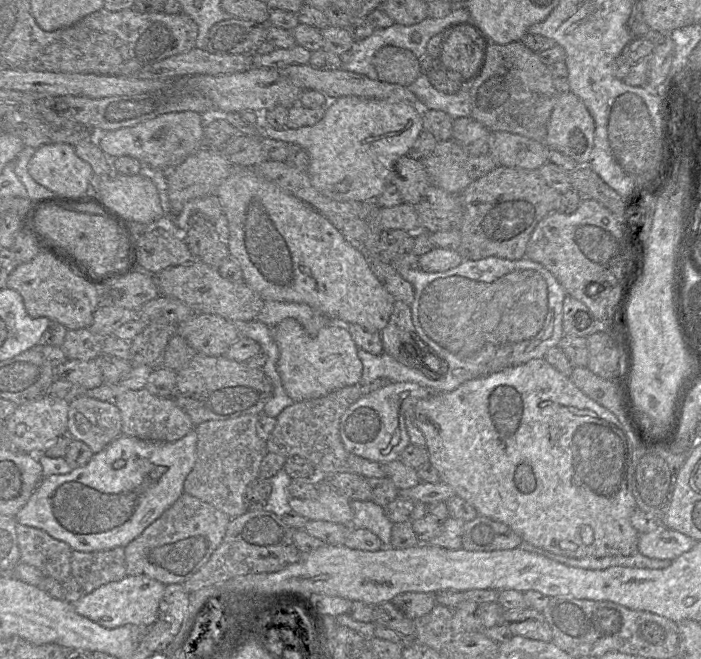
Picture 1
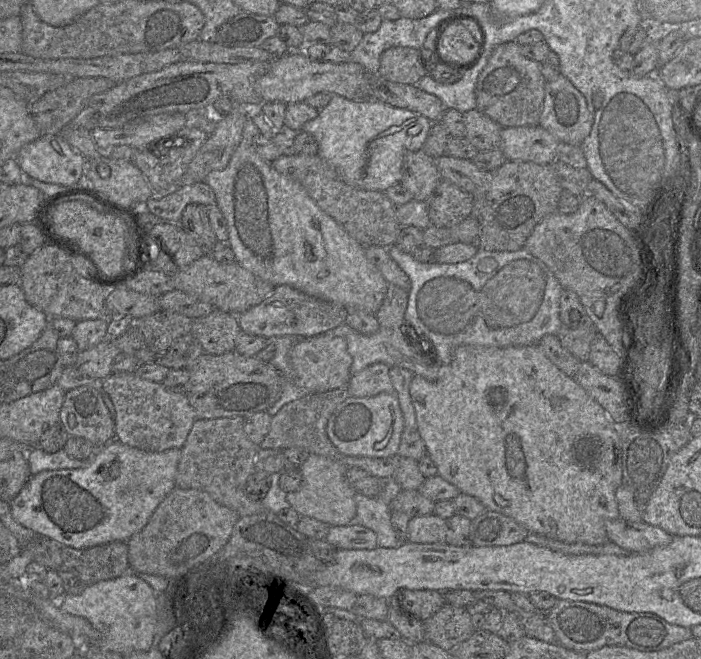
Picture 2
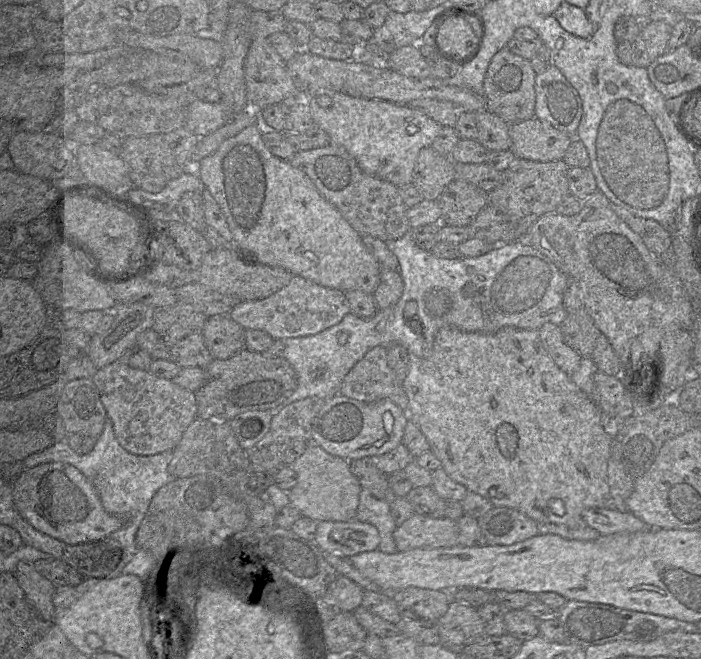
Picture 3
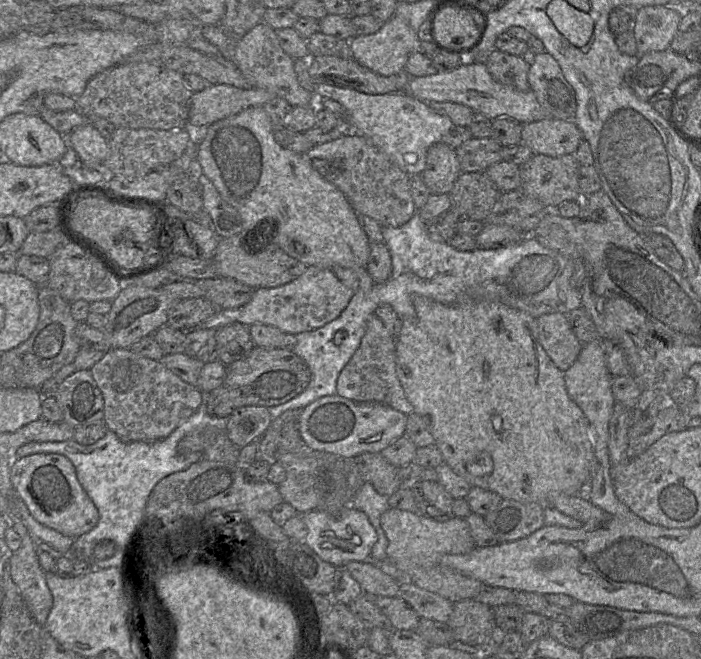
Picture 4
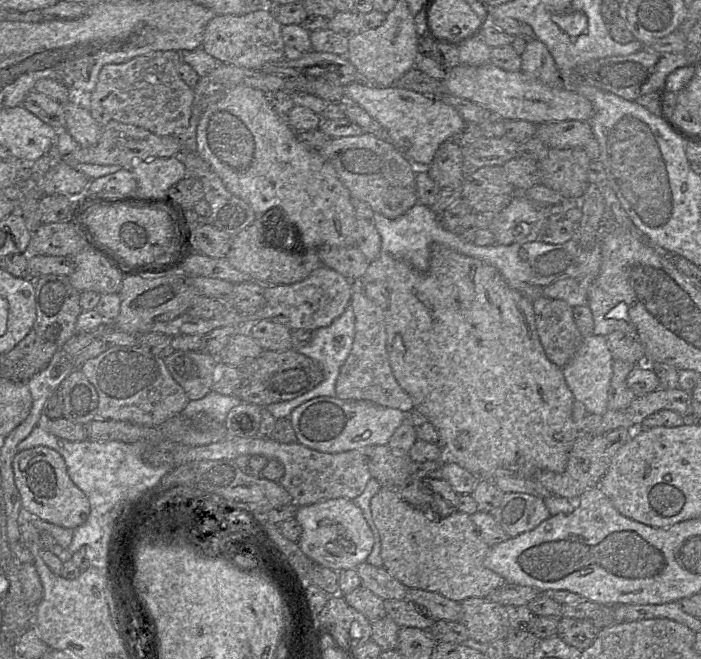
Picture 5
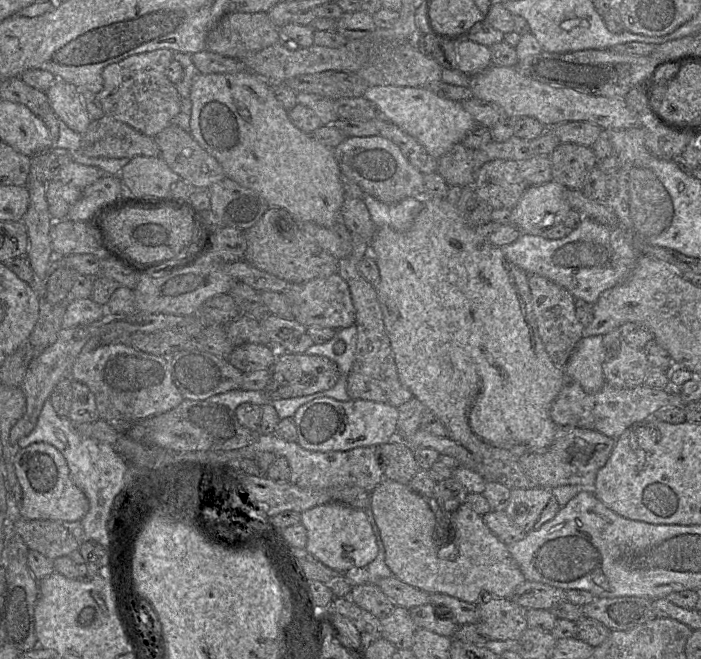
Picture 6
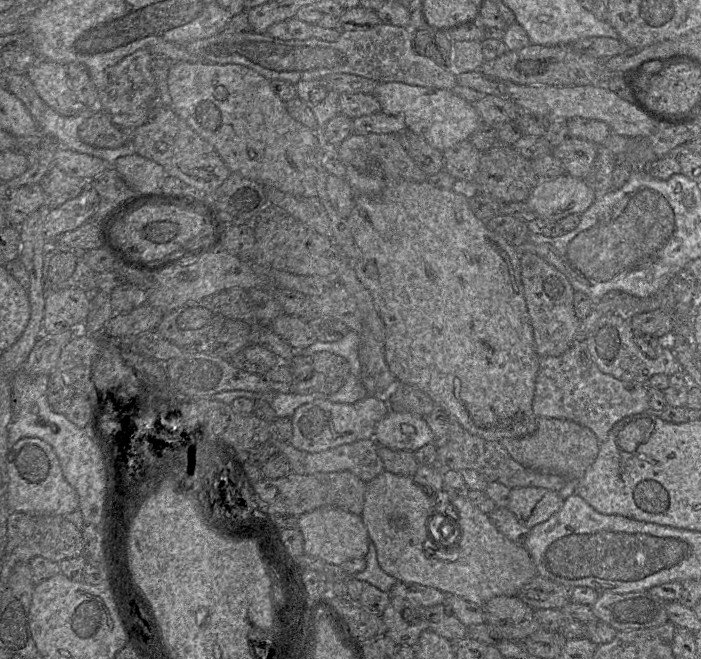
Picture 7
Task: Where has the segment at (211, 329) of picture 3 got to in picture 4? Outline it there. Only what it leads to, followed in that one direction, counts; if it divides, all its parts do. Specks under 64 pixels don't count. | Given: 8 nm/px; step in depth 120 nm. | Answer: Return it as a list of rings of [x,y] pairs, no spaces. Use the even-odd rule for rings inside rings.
[[[233,323],[216,330],[217,360],[225,366],[245,357],[256,347],[245,325]]]

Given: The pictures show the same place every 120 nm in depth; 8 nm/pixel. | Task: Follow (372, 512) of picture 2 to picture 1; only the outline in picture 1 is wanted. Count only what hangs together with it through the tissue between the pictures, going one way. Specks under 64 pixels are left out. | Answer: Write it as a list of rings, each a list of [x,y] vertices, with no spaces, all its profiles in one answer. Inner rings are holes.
[[[372,500],[351,501],[353,519],[351,528],[367,529],[374,533],[382,541],[383,547],[389,546],[393,523],[385,514],[384,507]]]

